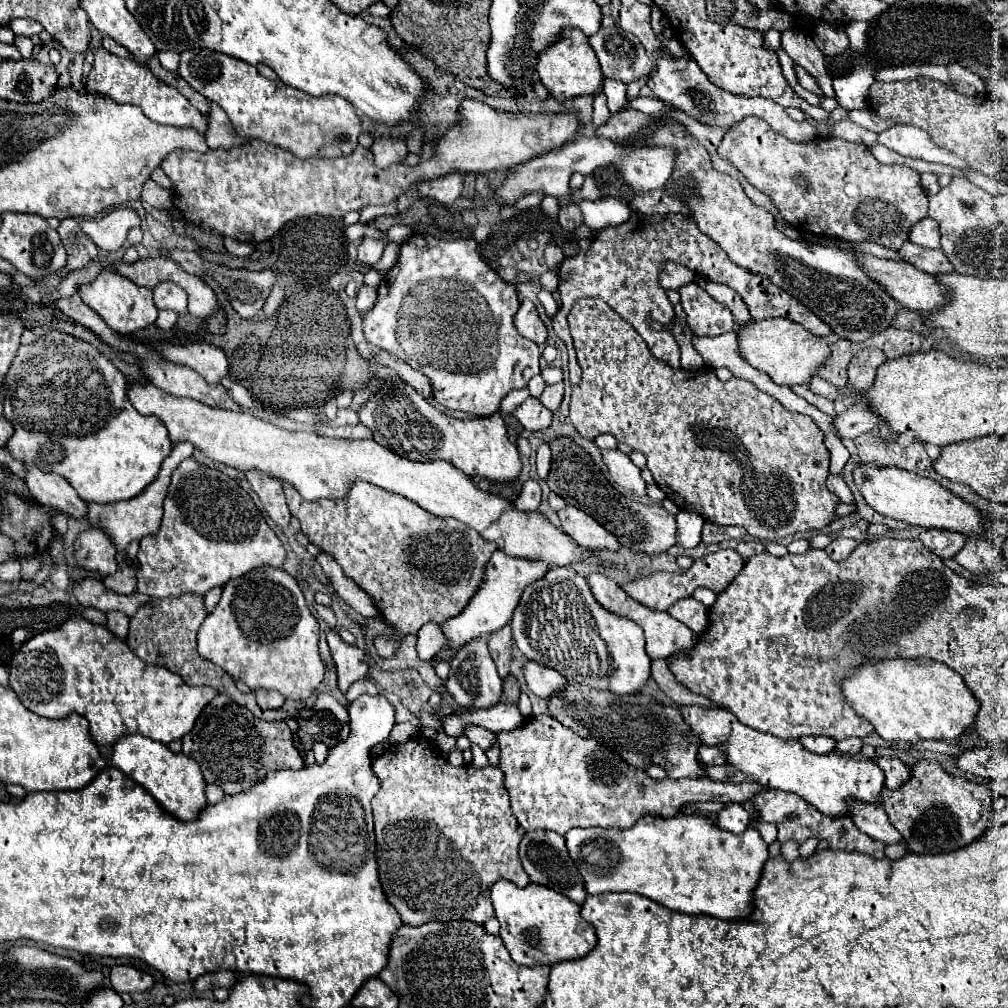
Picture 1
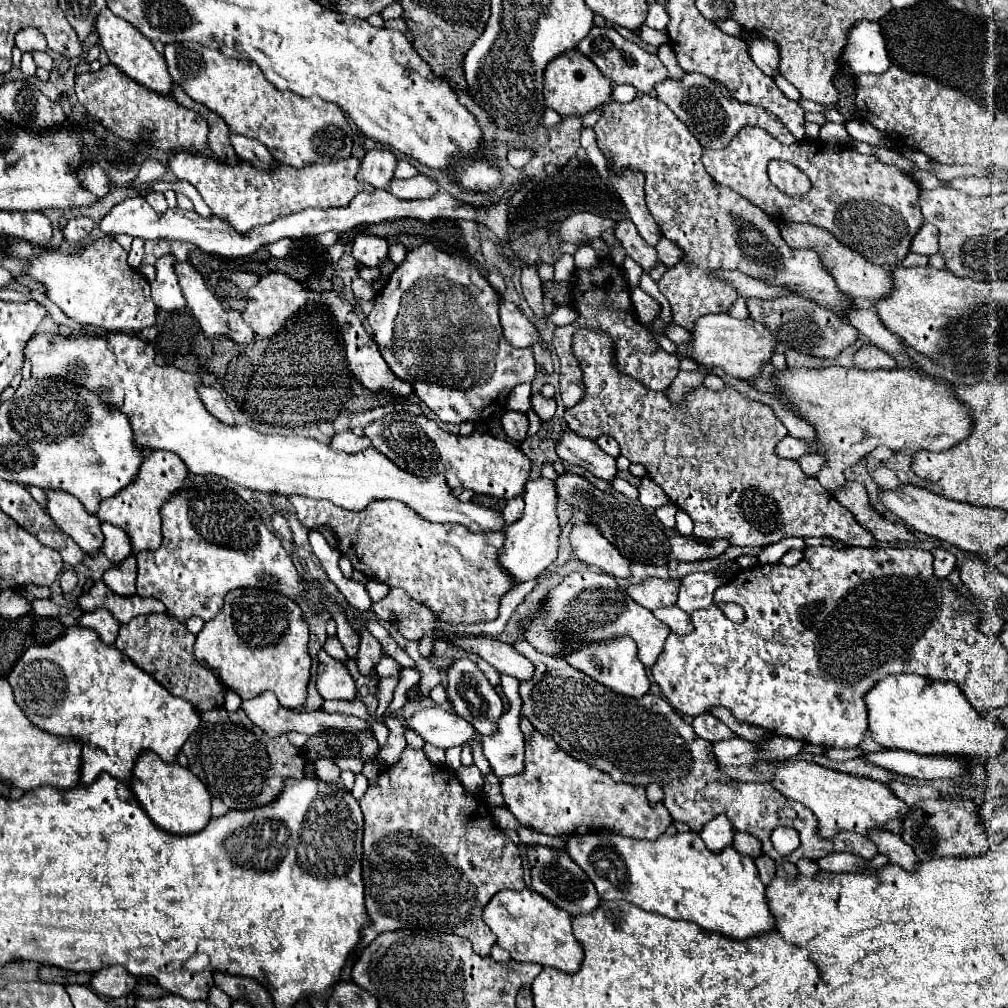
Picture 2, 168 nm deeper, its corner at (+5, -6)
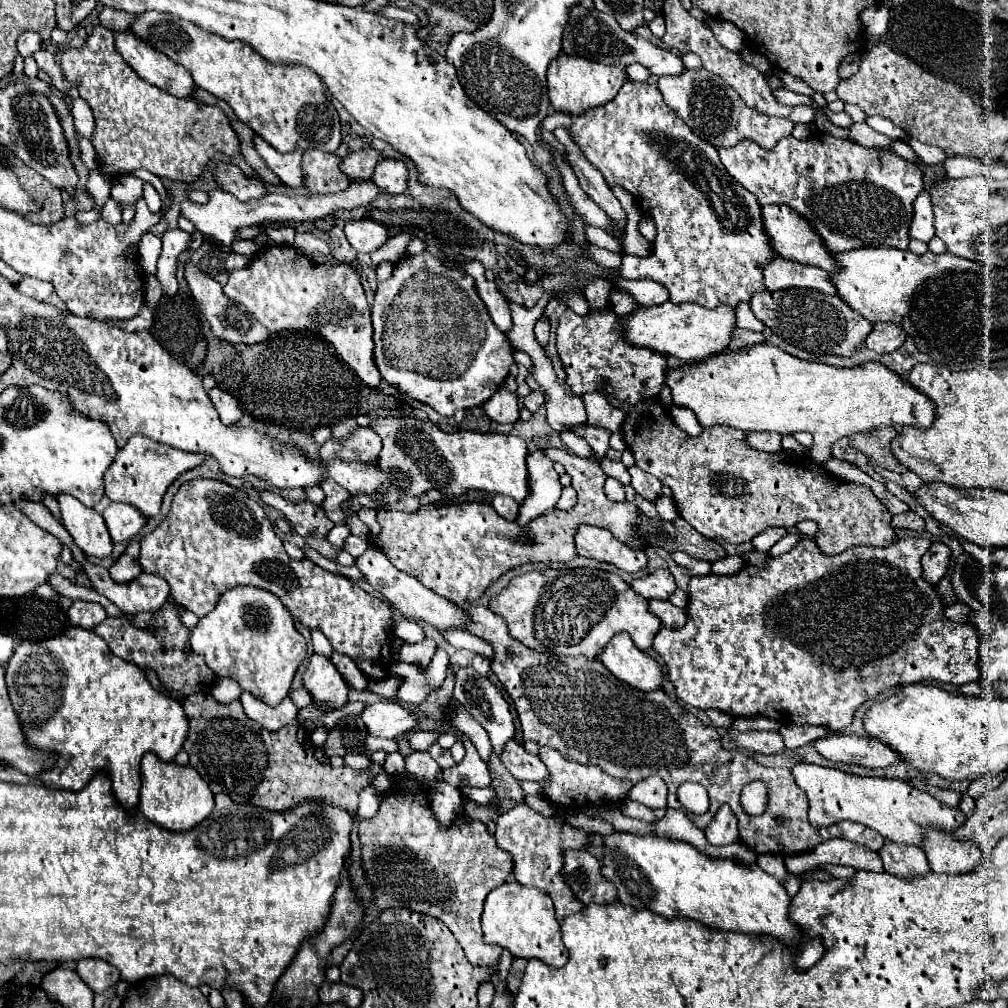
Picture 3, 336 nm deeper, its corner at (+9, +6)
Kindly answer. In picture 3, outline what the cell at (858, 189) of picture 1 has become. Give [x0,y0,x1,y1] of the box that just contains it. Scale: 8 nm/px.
[719,133,923,253]

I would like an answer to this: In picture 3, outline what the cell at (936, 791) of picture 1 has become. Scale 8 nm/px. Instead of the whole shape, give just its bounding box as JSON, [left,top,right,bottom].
[921,827,983,873]

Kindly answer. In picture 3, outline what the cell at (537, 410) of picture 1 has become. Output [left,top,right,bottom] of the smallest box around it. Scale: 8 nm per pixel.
[485,387,519,423]

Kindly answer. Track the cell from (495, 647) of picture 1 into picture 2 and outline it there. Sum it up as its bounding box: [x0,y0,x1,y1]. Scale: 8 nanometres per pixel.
[477,659,499,687]

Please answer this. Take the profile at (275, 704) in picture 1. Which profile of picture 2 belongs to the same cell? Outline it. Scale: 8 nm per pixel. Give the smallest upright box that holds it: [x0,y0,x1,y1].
[241,691,373,737]

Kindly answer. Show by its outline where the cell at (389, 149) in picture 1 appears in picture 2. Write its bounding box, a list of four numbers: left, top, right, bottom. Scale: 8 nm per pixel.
[357,149,397,187]

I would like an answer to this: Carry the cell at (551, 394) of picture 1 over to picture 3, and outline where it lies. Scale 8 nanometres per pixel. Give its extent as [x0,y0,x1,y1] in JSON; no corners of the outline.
[523,391,545,413]

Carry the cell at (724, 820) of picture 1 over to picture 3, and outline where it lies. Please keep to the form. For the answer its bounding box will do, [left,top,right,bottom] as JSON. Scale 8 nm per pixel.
[705,805,739,845]

